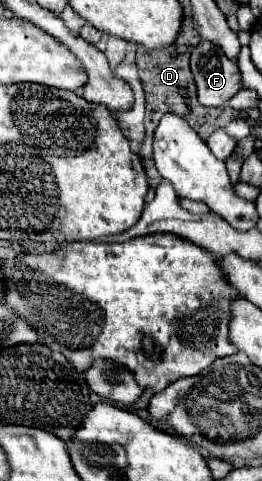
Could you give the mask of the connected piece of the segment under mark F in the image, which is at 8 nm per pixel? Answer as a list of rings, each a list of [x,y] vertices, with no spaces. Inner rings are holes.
[[[202,41],[190,55],[190,69],[198,101],[206,107],[222,107],[240,91],[240,71],[220,49]]]

